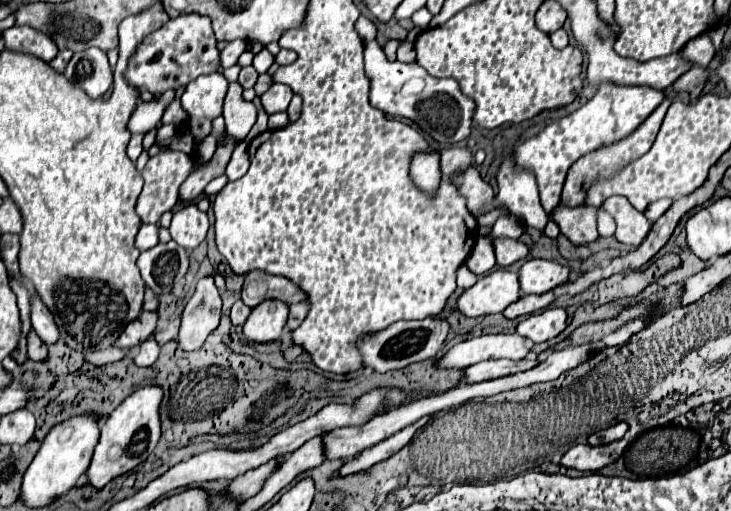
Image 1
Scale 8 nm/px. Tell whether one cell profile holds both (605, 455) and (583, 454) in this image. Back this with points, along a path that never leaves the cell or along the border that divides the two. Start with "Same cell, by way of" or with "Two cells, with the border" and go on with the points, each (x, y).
Same cell, by way of (594, 463)

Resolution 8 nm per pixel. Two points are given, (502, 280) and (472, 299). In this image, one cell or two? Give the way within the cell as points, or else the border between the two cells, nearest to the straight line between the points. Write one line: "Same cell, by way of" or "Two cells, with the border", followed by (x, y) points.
Same cell, by way of (487, 292)

